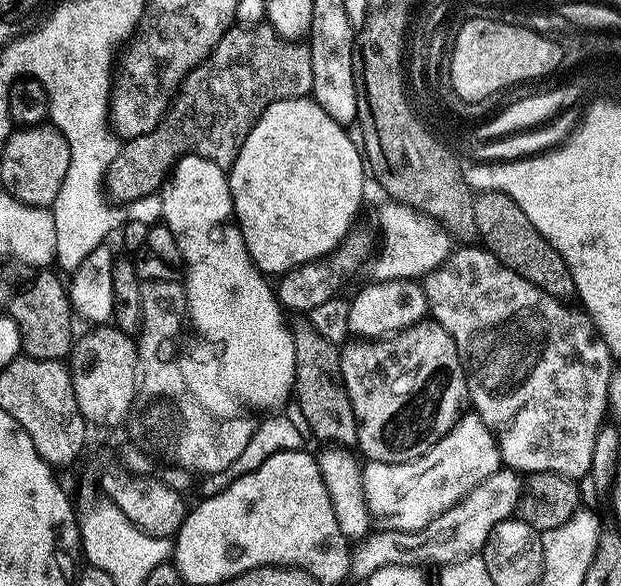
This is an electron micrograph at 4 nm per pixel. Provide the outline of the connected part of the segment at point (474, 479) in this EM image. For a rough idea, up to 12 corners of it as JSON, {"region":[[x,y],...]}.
{"region":[[466,413],[419,459],[367,462],[374,517],[422,533],[499,471]]}

